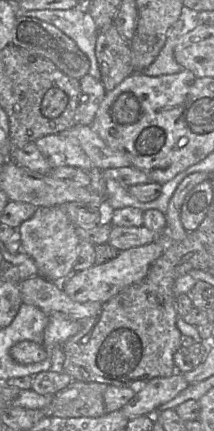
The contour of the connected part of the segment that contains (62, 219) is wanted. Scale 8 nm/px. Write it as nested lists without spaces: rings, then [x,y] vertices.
[[[37,207],[34,215],[18,227],[17,238],[21,242],[23,252],[34,260],[38,274],[43,277],[62,282],[74,272],[80,239],[76,234],[76,226],[62,207]]]

